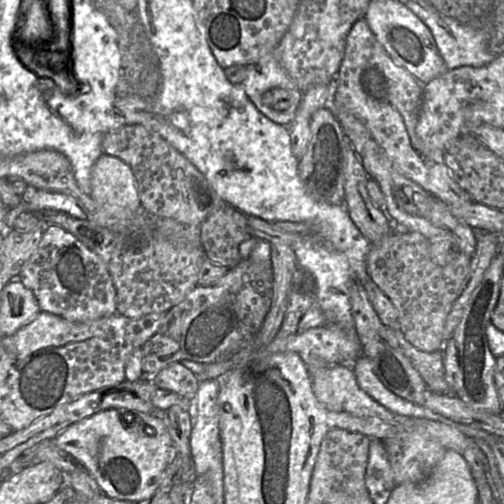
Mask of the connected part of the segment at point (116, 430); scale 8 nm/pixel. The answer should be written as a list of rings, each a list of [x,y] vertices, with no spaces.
[[[108,409],[76,422],[60,432],[54,442],[58,448],[70,454],[95,479],[101,492],[110,498],[130,501],[149,502],[157,493],[164,470],[173,459],[173,440],[165,416],[155,416],[139,411],[127,410],[141,415],[141,423],[124,422],[121,410]]]

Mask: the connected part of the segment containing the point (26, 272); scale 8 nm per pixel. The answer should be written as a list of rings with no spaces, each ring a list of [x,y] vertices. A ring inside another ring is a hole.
[[[55,224],[46,225],[35,252],[18,274],[36,297],[40,310],[71,322],[88,322],[116,313],[116,289],[103,260],[74,234]]]

